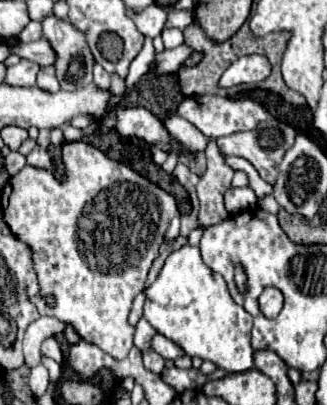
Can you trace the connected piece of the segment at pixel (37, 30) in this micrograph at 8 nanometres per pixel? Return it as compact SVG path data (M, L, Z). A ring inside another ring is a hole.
M29 22L21 34L19 34L19 40L21 42L33 42L33 40L39 40L43 36L43 30L41 30L41 22Z

